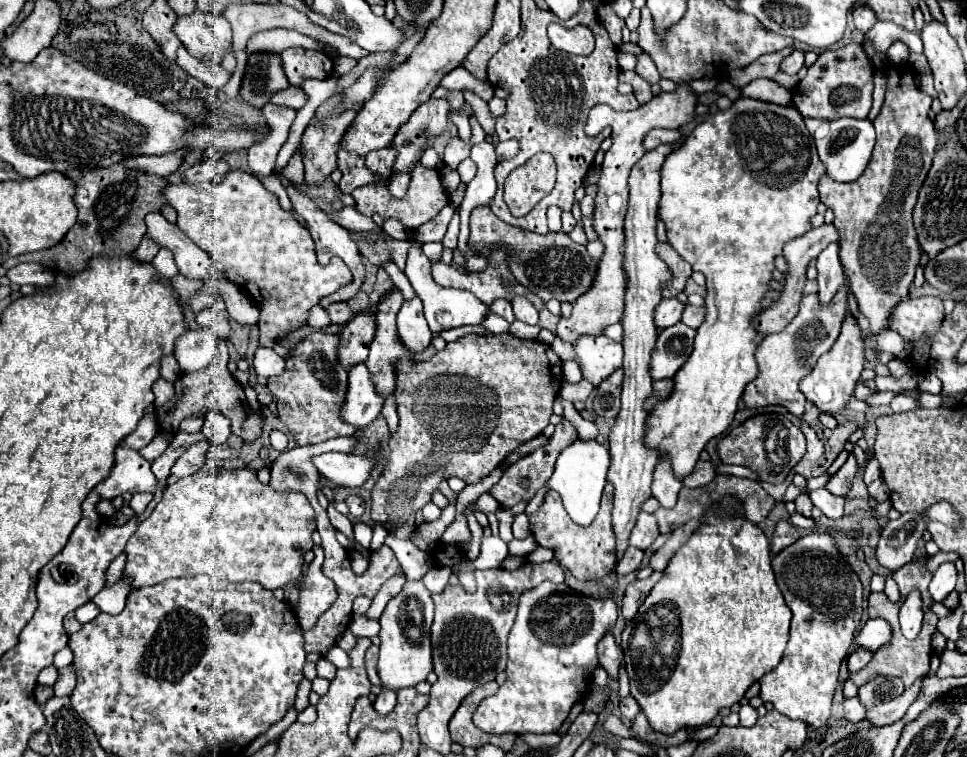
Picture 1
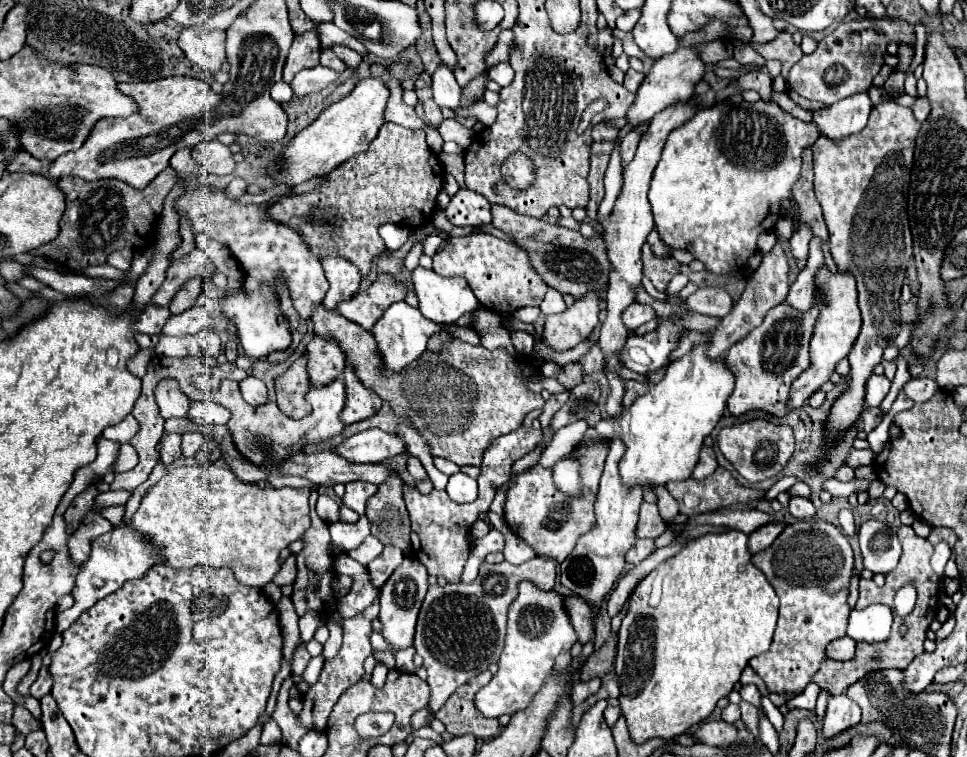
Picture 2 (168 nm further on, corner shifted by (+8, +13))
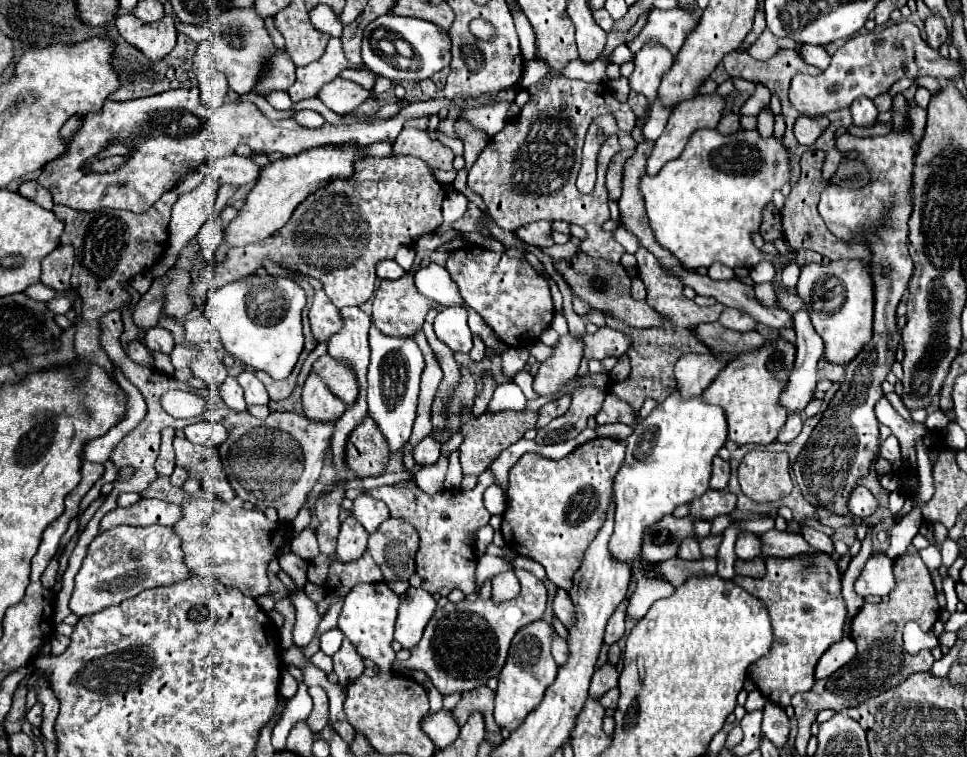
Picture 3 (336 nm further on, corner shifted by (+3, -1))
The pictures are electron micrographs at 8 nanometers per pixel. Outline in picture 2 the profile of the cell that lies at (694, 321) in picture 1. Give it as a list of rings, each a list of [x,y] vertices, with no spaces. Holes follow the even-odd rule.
[[[700,288],[686,300],[686,304],[694,312],[700,312],[706,316],[718,316],[718,318],[724,318],[734,306],[730,294],[722,288]]]

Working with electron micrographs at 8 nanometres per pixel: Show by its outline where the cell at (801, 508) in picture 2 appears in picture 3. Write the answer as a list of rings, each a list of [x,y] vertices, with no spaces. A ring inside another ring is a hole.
[[[803,526],[803,538],[815,548],[815,550],[821,550],[821,552],[829,552],[829,554],[833,554],[835,552],[835,548],[833,548],[833,542],[831,542],[831,538],[827,536],[827,534],[823,534],[823,532],[819,532],[819,530],[815,530],[815,528],[811,528],[811,526]]]

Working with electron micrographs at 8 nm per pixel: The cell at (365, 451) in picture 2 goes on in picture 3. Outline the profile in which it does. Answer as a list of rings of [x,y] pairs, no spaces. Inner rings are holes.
[[[431,436],[423,438],[415,450],[413,450],[413,458],[419,466],[425,466],[425,464],[435,464],[439,460],[439,442],[433,440]]]

